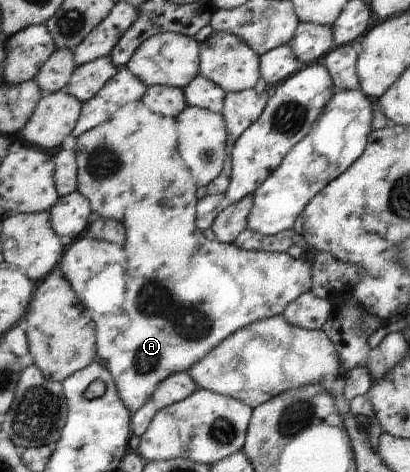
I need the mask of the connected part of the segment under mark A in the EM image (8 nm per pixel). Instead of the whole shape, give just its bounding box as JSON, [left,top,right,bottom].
[72,100,311,414]

